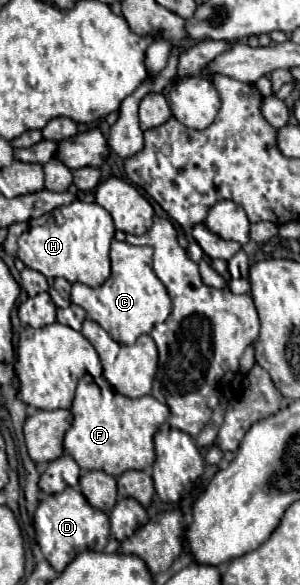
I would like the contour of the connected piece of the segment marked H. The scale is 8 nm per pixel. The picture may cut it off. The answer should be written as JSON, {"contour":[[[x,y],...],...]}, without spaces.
{"contour":[[[75,200],[69,206],[55,208],[39,218],[31,218],[27,230],[19,238],[19,258],[31,270],[41,272],[49,282],[65,278],[71,284],[81,282],[91,288],[101,286],[109,274],[109,244],[115,236],[115,226],[107,210],[99,204]]]}

